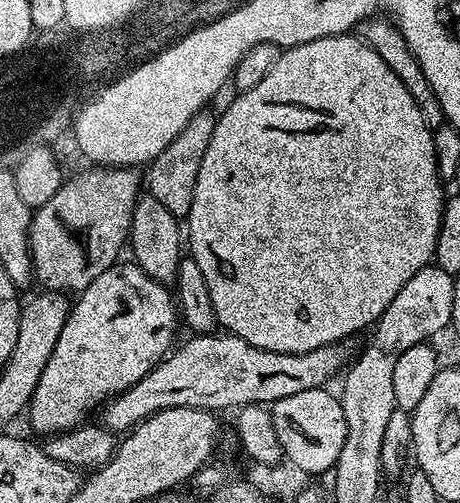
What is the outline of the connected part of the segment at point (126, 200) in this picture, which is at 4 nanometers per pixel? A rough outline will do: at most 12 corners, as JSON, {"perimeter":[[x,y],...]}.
{"perimeter":[[87,167],[34,210],[31,267],[82,291],[120,260],[141,177]]}

